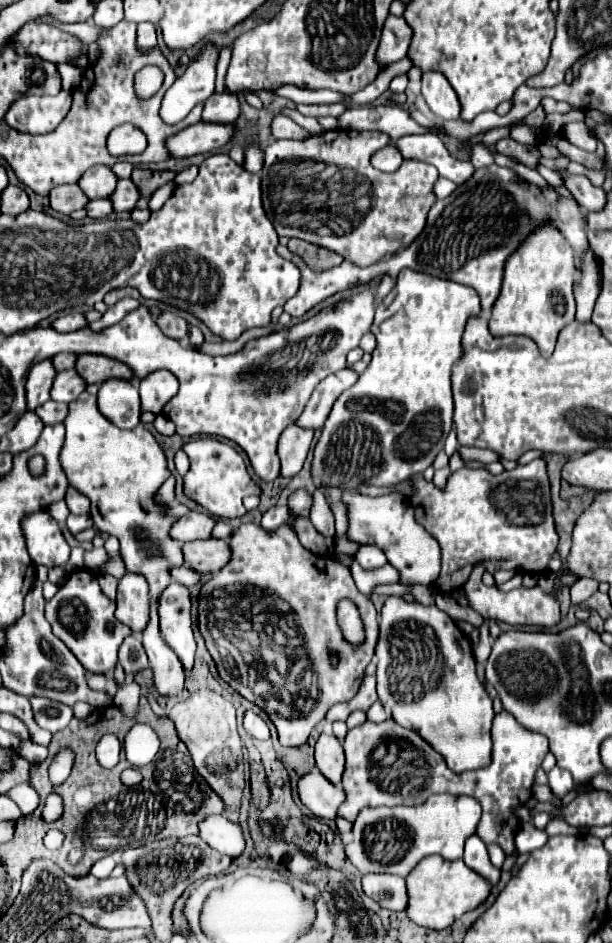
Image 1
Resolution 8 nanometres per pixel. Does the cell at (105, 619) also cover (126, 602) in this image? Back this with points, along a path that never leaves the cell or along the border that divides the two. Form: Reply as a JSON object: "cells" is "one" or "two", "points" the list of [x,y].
{"cells":"two","points":[[116,602],[115,616],[117,617],[117,620],[119,620],[119,622],[125,623],[127,626],[130,626],[133,634]]}

